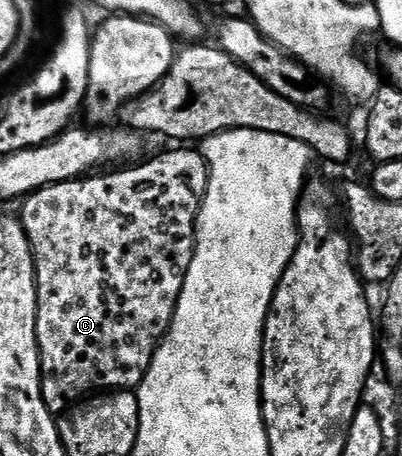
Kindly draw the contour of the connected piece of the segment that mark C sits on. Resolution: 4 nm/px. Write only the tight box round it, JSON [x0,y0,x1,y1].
[20,147,210,413]

